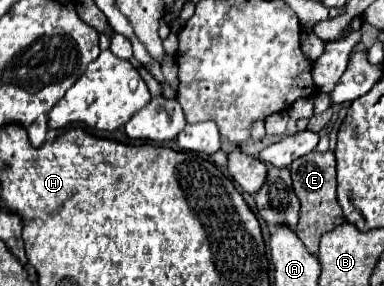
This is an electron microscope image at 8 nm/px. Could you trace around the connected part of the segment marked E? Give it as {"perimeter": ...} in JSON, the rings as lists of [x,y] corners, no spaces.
{"perimeter":[[[314,150],[314,152],[298,158],[290,166],[290,172],[292,172],[292,182],[294,182],[294,192],[300,200],[300,220],[294,228],[294,232],[304,242],[308,252],[316,254],[320,236],[324,232],[332,230],[334,226],[346,222],[342,208],[336,206],[336,158],[334,158],[334,152],[332,150],[326,150],[326,152]]]}

